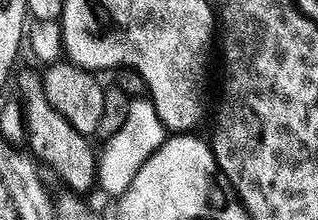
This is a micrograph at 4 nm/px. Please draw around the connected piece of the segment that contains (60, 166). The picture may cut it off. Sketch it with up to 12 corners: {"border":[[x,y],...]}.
{"border":[[20,69],[29,152],[67,190],[98,180],[96,149],[48,103],[42,74]]}

